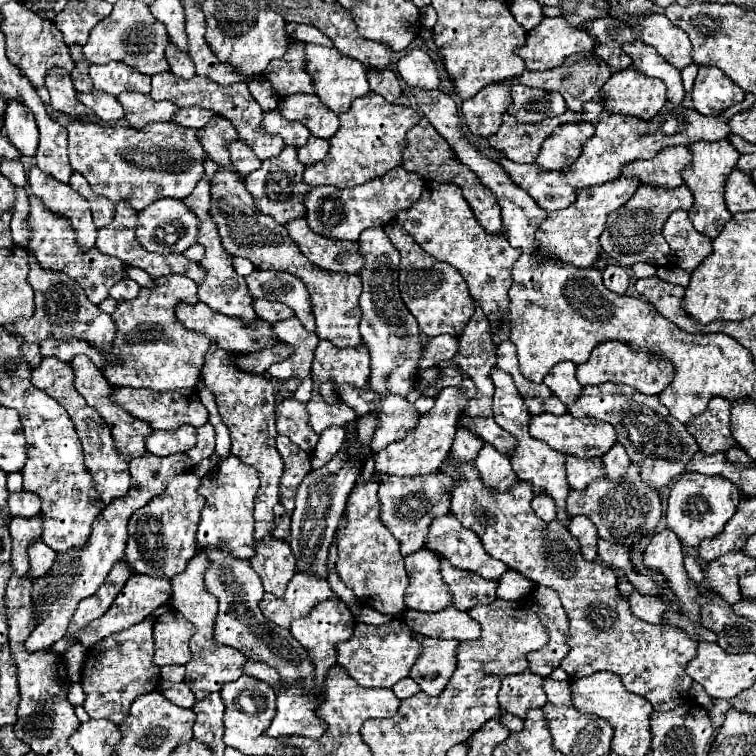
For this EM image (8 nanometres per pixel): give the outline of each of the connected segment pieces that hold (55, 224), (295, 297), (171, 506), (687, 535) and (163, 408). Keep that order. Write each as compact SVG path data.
M31 196L29 200L31 200L29 226L33 230L29 250L33 250L33 254L39 260L39 264L43 268L49 268L49 270L61 270L67 276L75 278L81 284L81 288L85 290L85 294L91 298L91 302L95 302L95 304L99 304L105 298L109 298L109 290L119 280L123 280L127 276L125 274L127 266L123 262L119 262L119 258L103 254L95 246L93 248L81 248L77 244L77 232L73 230L71 222L65 216L61 216L59 212L51 212L43 204L43 200L39 200L37 196Z
M255 270L245 280L253 298L283 302L295 312L295 316L309 332L316 329L307 286L297 276L277 270Z
M195 472L177 474L165 488L165 492L153 498L149 504L139 508L133 518L129 518L129 540L125 548L127 562L139 574L167 574L173 578L175 574L183 572L187 560L195 556L197 542L195 530L199 522L199 514L205 506L205 498L197 492L201 486L201 476Z
M685 472L681 474L679 480L671 484L665 512L667 528L673 530L683 544L699 546L703 538L713 538L723 530L723 526L733 518L739 500L741 500L739 488L733 482L727 482L727 478Z
M113 388L113 400L123 406L129 414L145 420L155 430L175 430L183 424L203 426L209 422L209 412L201 404L197 390L169 390L169 392L155 392L143 388Z

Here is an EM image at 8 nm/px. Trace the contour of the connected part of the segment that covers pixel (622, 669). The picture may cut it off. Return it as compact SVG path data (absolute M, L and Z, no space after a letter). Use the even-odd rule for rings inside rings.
M447 460L441 468L447 470L447 474L459 474L459 478L463 478L463 482L453 492L451 512L465 528L473 530L481 538L487 554L505 562L511 570L521 572L531 582L535 582L539 586L553 588L555 592L559 592L563 608L569 616L571 652L561 660L561 668L569 674L569 678L579 680L583 676L591 676L595 672L609 670L621 678L621 682L625 684L625 688L629 692L635 692L635 694L647 698L655 710L663 710L663 712L673 710L689 700L689 688L691 688L693 680L687 676L685 666L697 654L697 642L691 640L677 626L653 626L653 624L643 622L641 618L633 616L629 602L617 590L617 576L615 576L613 568L609 568L607 564L603 564L599 560L587 562L579 550L579 542L575 542L575 538L571 536L567 526L563 526L559 520L543 522L539 516L535 516L535 512L531 510L531 498L533 498L531 482L521 480L515 486L511 486L509 492L495 494L493 490L487 490L485 486L481 486L479 476L475 474L473 462L467 462L467 466L461 466L459 470L451 470L451 464Z

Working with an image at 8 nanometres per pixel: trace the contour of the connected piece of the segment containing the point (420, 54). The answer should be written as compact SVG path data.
M415 48L413 52L405 54L397 62L397 70L399 70L399 76L411 88L421 88L421 90L437 90L439 88L439 70L437 70L437 64L421 48Z

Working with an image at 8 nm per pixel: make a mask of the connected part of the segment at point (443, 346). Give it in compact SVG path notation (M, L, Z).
M453 336L431 338L423 350L423 358L419 362L419 368L423 370L425 366L437 366L443 360L451 360L455 356L455 352L457 352L457 340Z

